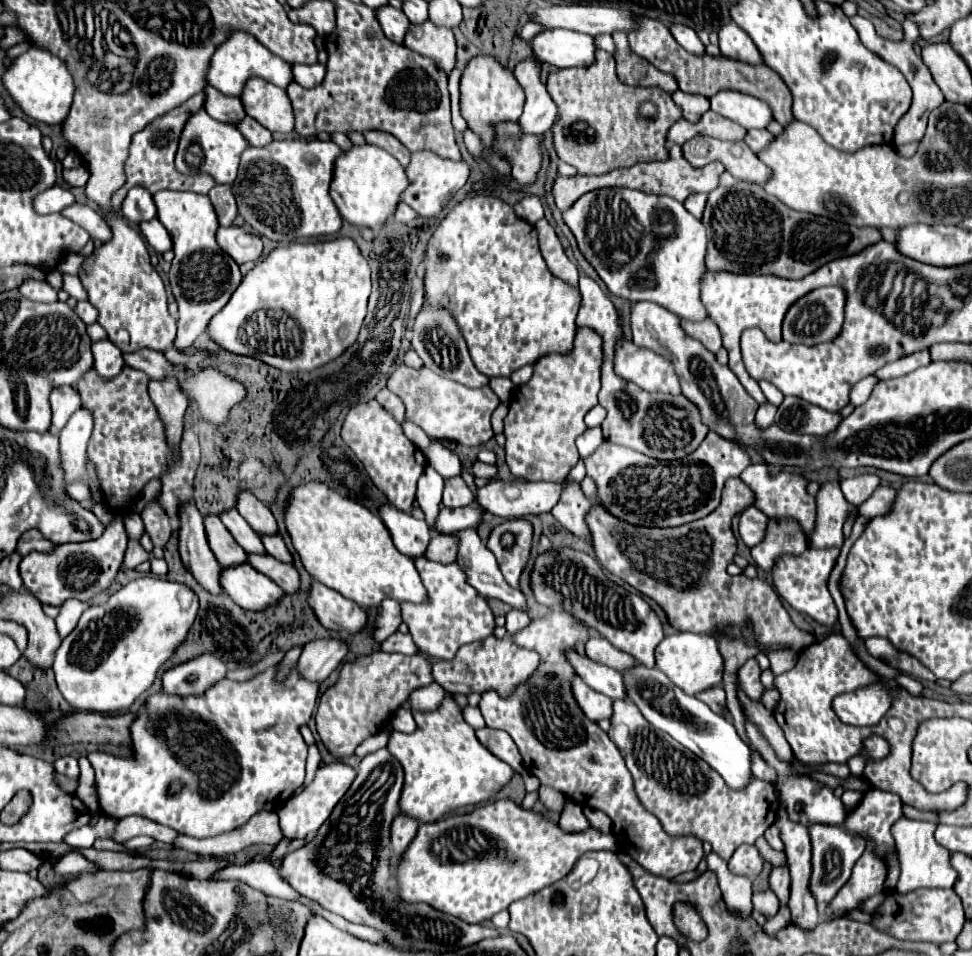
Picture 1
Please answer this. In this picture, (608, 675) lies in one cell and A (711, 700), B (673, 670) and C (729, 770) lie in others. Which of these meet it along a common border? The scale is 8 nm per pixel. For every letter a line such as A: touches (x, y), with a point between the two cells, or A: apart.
A: apart
B: apart
C: touches (623, 685)

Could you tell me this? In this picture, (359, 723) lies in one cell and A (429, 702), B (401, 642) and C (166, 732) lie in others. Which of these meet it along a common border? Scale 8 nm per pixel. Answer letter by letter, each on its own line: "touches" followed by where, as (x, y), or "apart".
A: touches (416, 689)
B: touches (398, 652)
C: touches (316, 705)

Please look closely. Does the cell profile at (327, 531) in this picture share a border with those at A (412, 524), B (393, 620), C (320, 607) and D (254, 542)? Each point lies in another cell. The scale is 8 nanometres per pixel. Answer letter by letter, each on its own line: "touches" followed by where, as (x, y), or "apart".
A: touches (391, 539)
B: touches (388, 598)
C: touches (339, 593)
D: apart

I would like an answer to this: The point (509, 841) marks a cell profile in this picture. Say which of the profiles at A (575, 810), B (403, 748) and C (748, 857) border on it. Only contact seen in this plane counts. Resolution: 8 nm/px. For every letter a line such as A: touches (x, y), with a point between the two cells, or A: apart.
A: touches (571, 831)
B: touches (440, 817)
C: apart

